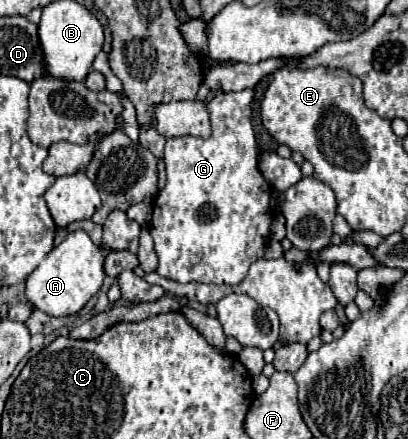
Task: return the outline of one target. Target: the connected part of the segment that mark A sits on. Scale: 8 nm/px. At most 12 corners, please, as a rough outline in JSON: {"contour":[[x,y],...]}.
{"contour":[[71,232],[27,276],[27,302],[77,314],[101,288],[103,254]]}

